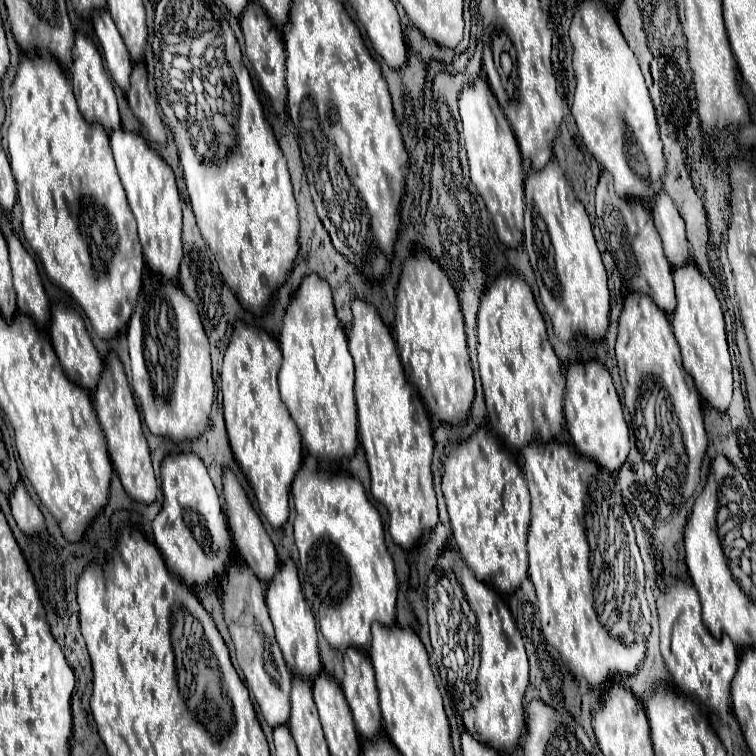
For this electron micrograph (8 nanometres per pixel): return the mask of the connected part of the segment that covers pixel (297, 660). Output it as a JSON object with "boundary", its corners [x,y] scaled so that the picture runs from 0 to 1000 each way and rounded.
{"boundary":[[[380,739],[372,745],[366,753],[366,763],[356,769],[353,774],[353,803],[356,813],[364,829],[364,843],[366,851],[374,861],[374,869],[380,874],[380,882],[398,896],[417,896],[425,888],[425,874],[422,874],[422,858],[419,858],[419,827],[414,808],[409,806],[403,787],[398,784],[398,769],[393,761],[393,750],[388,739]]]}

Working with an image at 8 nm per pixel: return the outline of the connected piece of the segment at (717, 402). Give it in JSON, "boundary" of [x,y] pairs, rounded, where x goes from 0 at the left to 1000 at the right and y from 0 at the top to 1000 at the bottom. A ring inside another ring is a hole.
{"boundary":[[[911,345],[911,351],[890,356],[893,388],[896,388],[896,409],[890,414],[890,440],[901,459],[903,483],[909,493],[917,499],[922,517],[927,525],[951,544],[959,544],[967,533],[970,520],[970,485],[962,459],[959,443],[959,422],[956,409],[948,396],[948,388],[938,369]]]}

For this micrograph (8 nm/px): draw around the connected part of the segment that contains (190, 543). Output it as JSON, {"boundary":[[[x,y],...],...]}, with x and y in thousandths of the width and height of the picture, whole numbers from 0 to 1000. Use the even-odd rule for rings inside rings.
{"boundary":[[[255,599],[221,604],[213,615],[216,671],[202,687],[202,710],[221,750],[250,776],[279,774],[298,758],[308,737],[308,716],[292,673],[290,655],[263,604]]]}

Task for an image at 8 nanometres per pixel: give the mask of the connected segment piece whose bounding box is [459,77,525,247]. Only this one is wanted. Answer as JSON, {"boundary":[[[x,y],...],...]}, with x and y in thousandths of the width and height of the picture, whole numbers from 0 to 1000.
{"boundary":[[[634,102],[628,110],[612,115],[607,128],[607,149],[612,163],[612,184],[620,208],[623,239],[642,263],[642,271],[652,287],[660,316],[668,324],[684,327],[692,316],[692,276],[694,276],[694,253],[692,253],[692,216],[684,184],[676,173],[673,160],[665,155],[647,110]]]}

